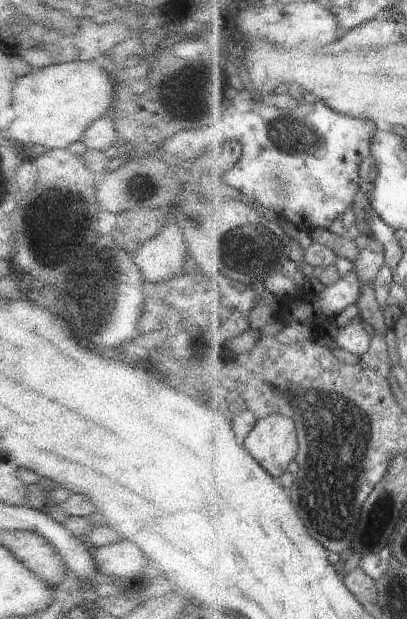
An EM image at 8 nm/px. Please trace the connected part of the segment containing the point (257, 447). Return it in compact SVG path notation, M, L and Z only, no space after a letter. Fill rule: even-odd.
M268 415L260 419L246 439L246 449L258 463L264 463L270 475L284 475L298 455L294 419L286 415Z

